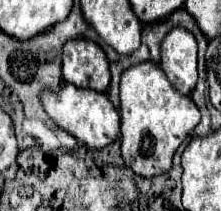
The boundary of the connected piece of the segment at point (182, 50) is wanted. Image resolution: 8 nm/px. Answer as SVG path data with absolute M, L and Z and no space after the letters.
M174 27L162 41L162 69L172 83L172 87L184 95L196 85L196 59L198 43L186 27Z

